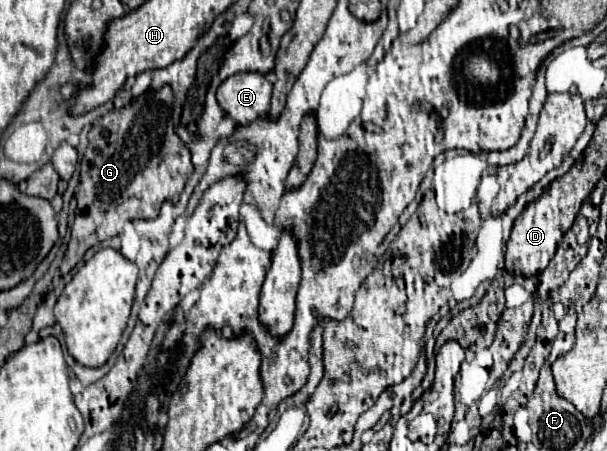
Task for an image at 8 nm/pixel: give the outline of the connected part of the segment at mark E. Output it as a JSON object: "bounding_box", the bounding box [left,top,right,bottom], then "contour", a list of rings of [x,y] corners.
{"bounding_box":[217,74,271,126],"contour":[[[233,74],[217,88],[217,102],[237,126],[247,126],[269,110],[271,90],[263,74]]]}

